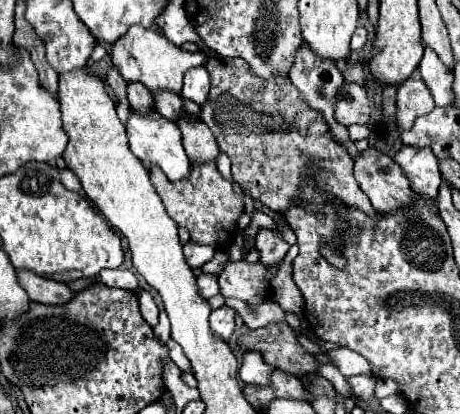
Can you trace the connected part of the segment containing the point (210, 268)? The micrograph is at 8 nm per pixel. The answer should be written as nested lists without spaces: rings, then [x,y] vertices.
[[[218,251],[218,253],[210,259],[210,263],[206,263],[206,265],[202,267],[202,273],[206,273],[206,275],[218,275],[218,273],[222,271],[222,267],[224,267],[226,261],[228,261],[228,253]]]

